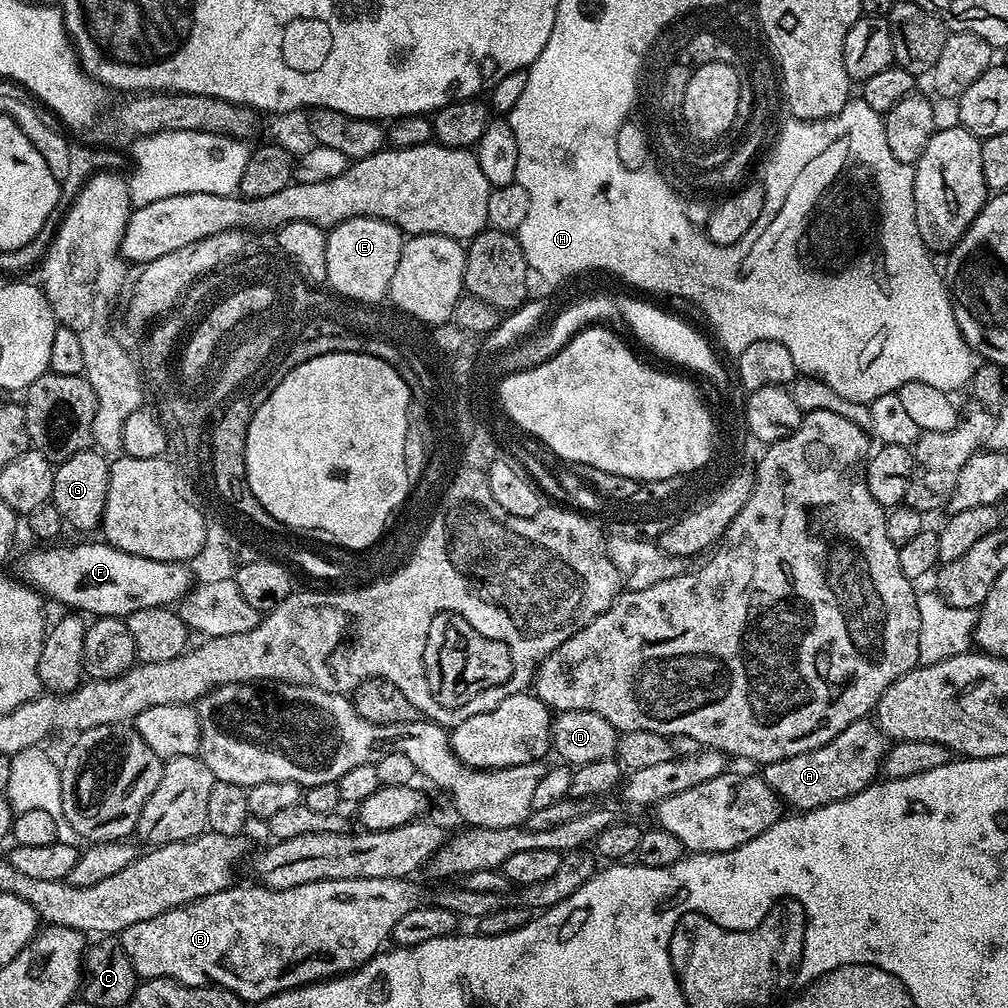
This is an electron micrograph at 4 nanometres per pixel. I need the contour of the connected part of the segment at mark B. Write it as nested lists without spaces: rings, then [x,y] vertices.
[[[354,878],[319,880],[293,888],[233,886],[181,908],[166,910],[158,918],[134,922],[134,926],[119,933],[118,939],[137,977],[178,980],[193,986],[211,982],[230,989],[245,1002],[255,1002],[347,974],[372,959],[385,947],[384,939],[391,937],[398,918],[425,903],[424,892],[416,882],[412,878]]]

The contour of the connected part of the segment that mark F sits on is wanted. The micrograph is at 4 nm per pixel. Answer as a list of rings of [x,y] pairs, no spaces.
[[[107,542],[100,544],[72,544],[69,548],[40,546],[37,552],[28,552],[20,564],[19,579],[33,587],[49,601],[57,600],[65,604],[65,609],[87,614],[92,618],[101,616],[119,616],[127,618],[134,610],[162,608],[175,605],[183,600],[184,595],[194,587],[192,572],[183,560],[178,562],[158,562],[154,558],[142,558],[138,554],[126,554],[120,548]]]

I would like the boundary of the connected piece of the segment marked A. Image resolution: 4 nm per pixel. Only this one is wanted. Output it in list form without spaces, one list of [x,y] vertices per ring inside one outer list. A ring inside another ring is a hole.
[[[871,719],[855,720],[830,742],[809,752],[794,754],[785,760],[765,764],[762,775],[765,782],[792,810],[811,810],[833,804],[868,788],[881,775],[886,737]]]

